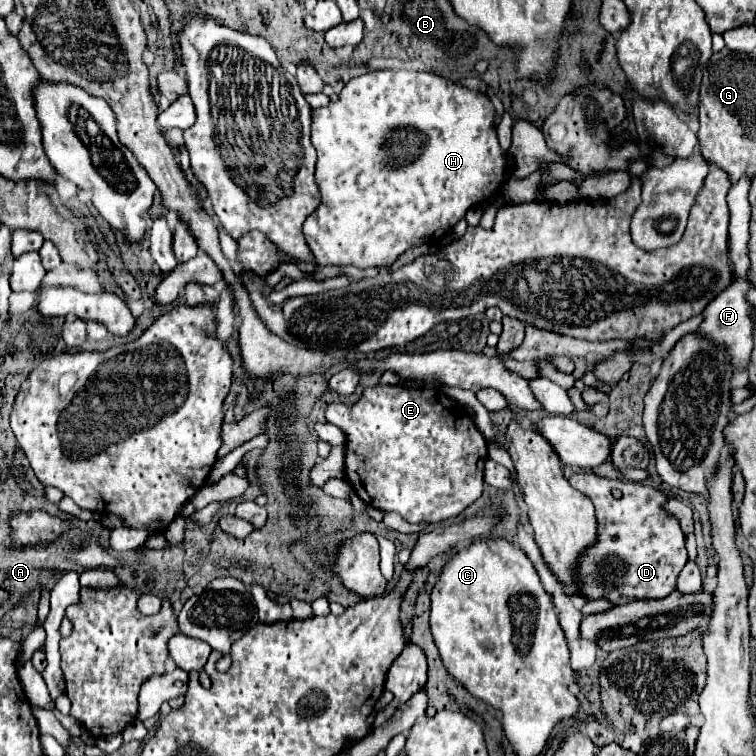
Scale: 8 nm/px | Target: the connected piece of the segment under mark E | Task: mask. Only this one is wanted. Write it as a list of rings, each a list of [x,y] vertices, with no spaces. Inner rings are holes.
[[[377,384],[365,388],[353,406],[341,402],[329,404],[325,418],[345,432],[345,478],[367,506],[381,512],[397,512],[409,524],[441,522],[459,516],[483,492],[483,464],[487,460],[485,436],[477,430],[467,408],[439,388]]]

